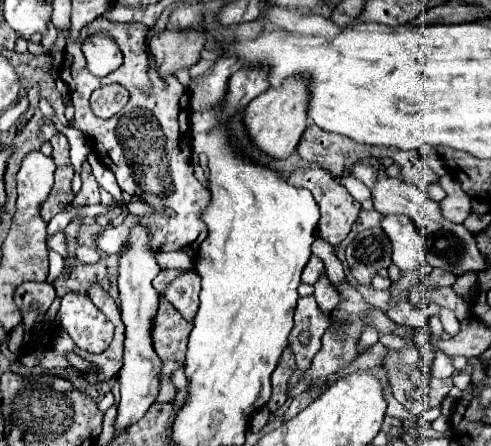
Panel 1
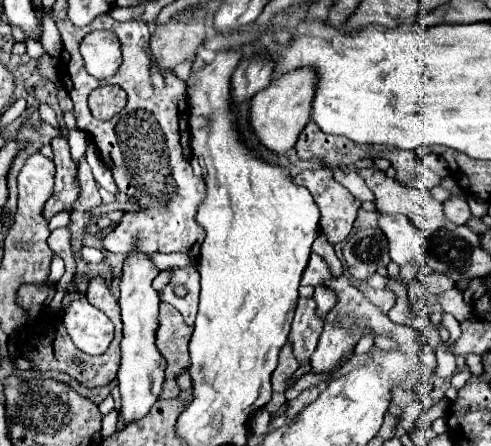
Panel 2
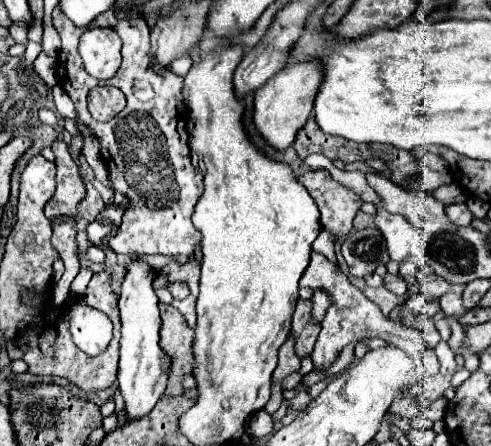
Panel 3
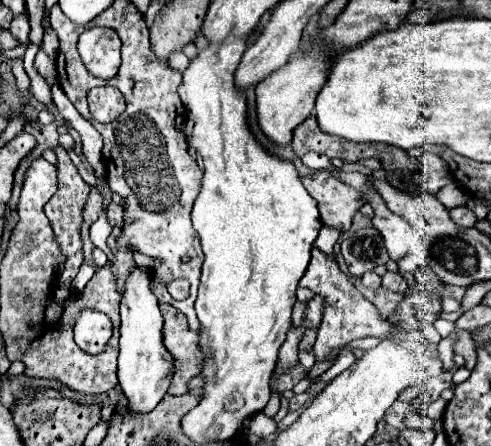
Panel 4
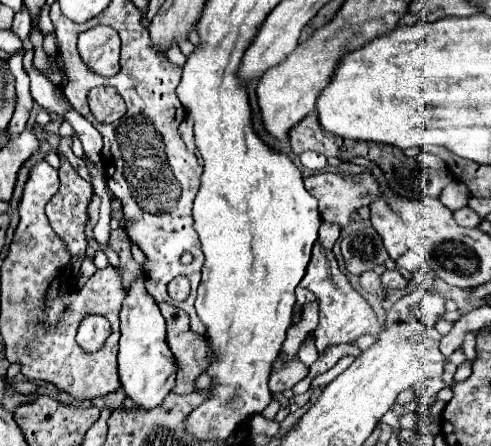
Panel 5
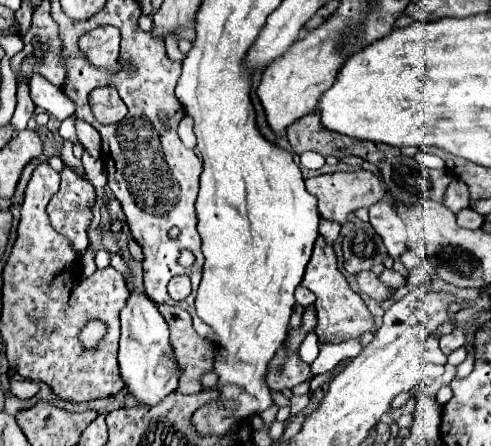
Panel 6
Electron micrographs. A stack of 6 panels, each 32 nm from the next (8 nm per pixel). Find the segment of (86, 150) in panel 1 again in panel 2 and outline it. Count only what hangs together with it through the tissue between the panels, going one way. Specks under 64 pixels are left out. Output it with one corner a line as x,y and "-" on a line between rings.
79,129
68,131
68,143
70,146
70,154
76,166
79,166
79,161
85,156
87,148
87,135

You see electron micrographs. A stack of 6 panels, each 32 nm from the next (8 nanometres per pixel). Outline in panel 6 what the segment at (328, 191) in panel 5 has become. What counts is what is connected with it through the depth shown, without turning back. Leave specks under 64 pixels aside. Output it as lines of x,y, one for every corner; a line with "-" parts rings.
356,170
356,172
334,172
334,174
322,174
306,180
306,190
318,198
318,212
320,216
328,220
336,220
344,224
348,220
348,214
362,206
372,206
378,200
386,196
386,188
378,174
372,174
368,170

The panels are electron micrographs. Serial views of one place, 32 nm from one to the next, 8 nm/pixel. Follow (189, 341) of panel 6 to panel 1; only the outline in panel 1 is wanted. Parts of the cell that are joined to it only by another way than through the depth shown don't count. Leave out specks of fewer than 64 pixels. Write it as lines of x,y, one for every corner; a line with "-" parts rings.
160,300
156,324
152,330
154,348
164,362
160,392
156,402
170,402
176,396
176,386
172,384
170,376
174,370
184,368
186,364
186,344
188,344
190,330
192,330
192,324
182,320
180,312
174,306

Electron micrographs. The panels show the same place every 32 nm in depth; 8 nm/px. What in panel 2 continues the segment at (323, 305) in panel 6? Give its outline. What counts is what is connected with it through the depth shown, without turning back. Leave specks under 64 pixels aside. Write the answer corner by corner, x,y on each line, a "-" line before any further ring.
312,254
312,256
310,256
310,262
308,262
308,266
306,266
304,274
302,274
300,284
302,284
302,286
314,286
314,288
322,284
322,286
330,288
330,290
336,294
336,298
338,298
336,306
334,306
334,308
326,314
326,318
324,318
324,332
320,334
316,352
314,352
312,358
310,358
310,362
312,362
312,372
316,372
316,374
330,374
330,370
334,370
334,366
340,362
340,358
344,356
344,352
346,352
348,348
352,348
352,346
356,344
356,340
362,338
362,336
366,336
366,334
386,336
386,338
394,340
400,350
412,352
412,354
420,354
420,348
422,348
422,344
420,344
420,334
418,334
412,326
394,324
388,316
384,316
384,314
380,312
378,306
374,306
372,302
368,302
368,300
364,298
364,294
348,282
346,276
338,276
338,278
332,276
330,266
324,262
322,256
318,256
318,254

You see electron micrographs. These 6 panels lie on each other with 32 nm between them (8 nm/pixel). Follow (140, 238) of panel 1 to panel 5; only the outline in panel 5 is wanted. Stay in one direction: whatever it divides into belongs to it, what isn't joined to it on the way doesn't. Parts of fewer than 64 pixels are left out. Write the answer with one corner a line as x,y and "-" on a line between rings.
144,278
136,280
128,290
124,306
120,310
120,352
118,352
118,374
126,396
130,396
140,408
158,406
176,386
176,362
166,342
166,320
160,308
148,296

